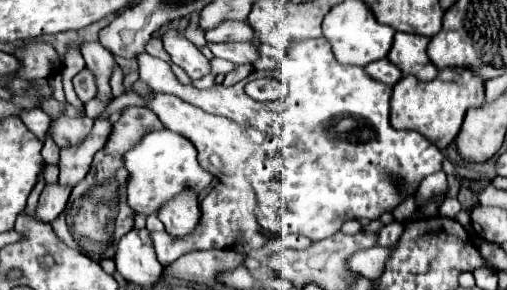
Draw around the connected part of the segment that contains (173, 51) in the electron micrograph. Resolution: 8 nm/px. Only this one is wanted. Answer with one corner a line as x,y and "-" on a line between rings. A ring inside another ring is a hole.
167,30
161,40
171,60
179,68
183,68
191,80
203,78
205,74
209,74
209,60
179,30

